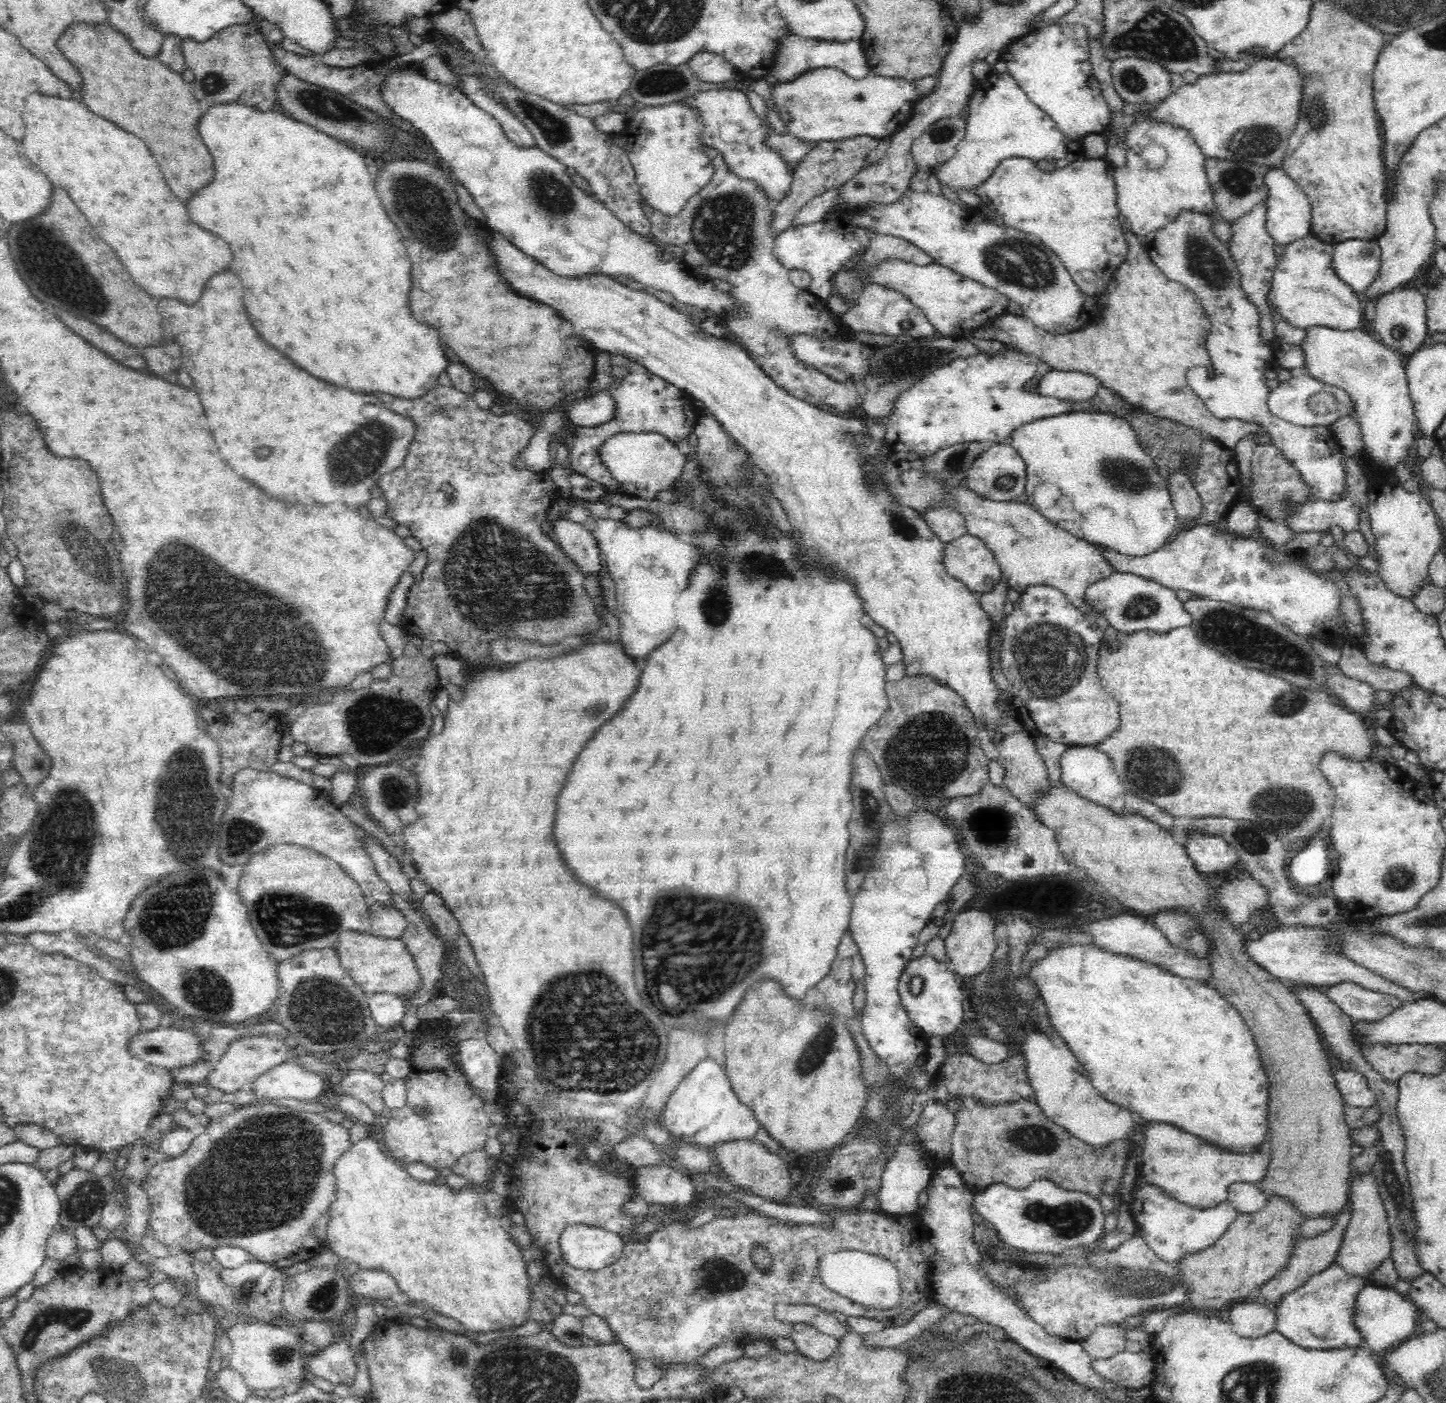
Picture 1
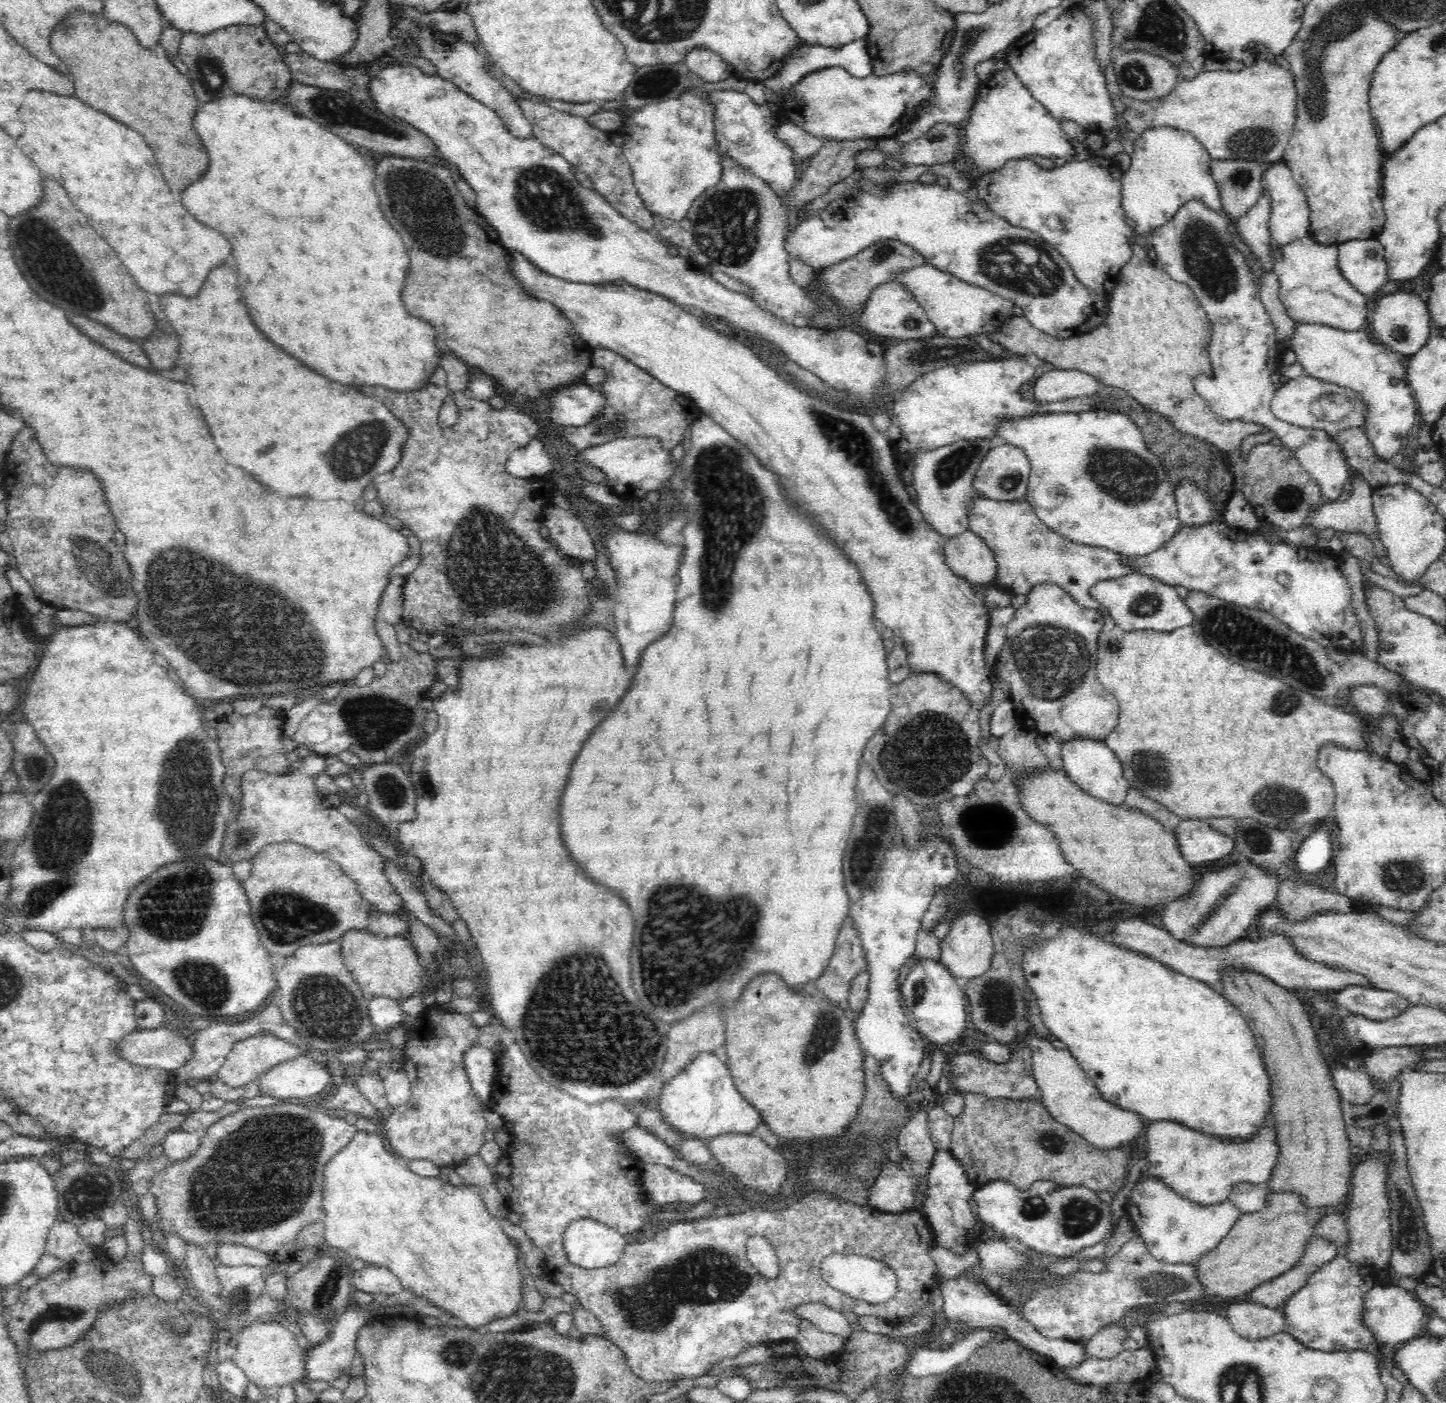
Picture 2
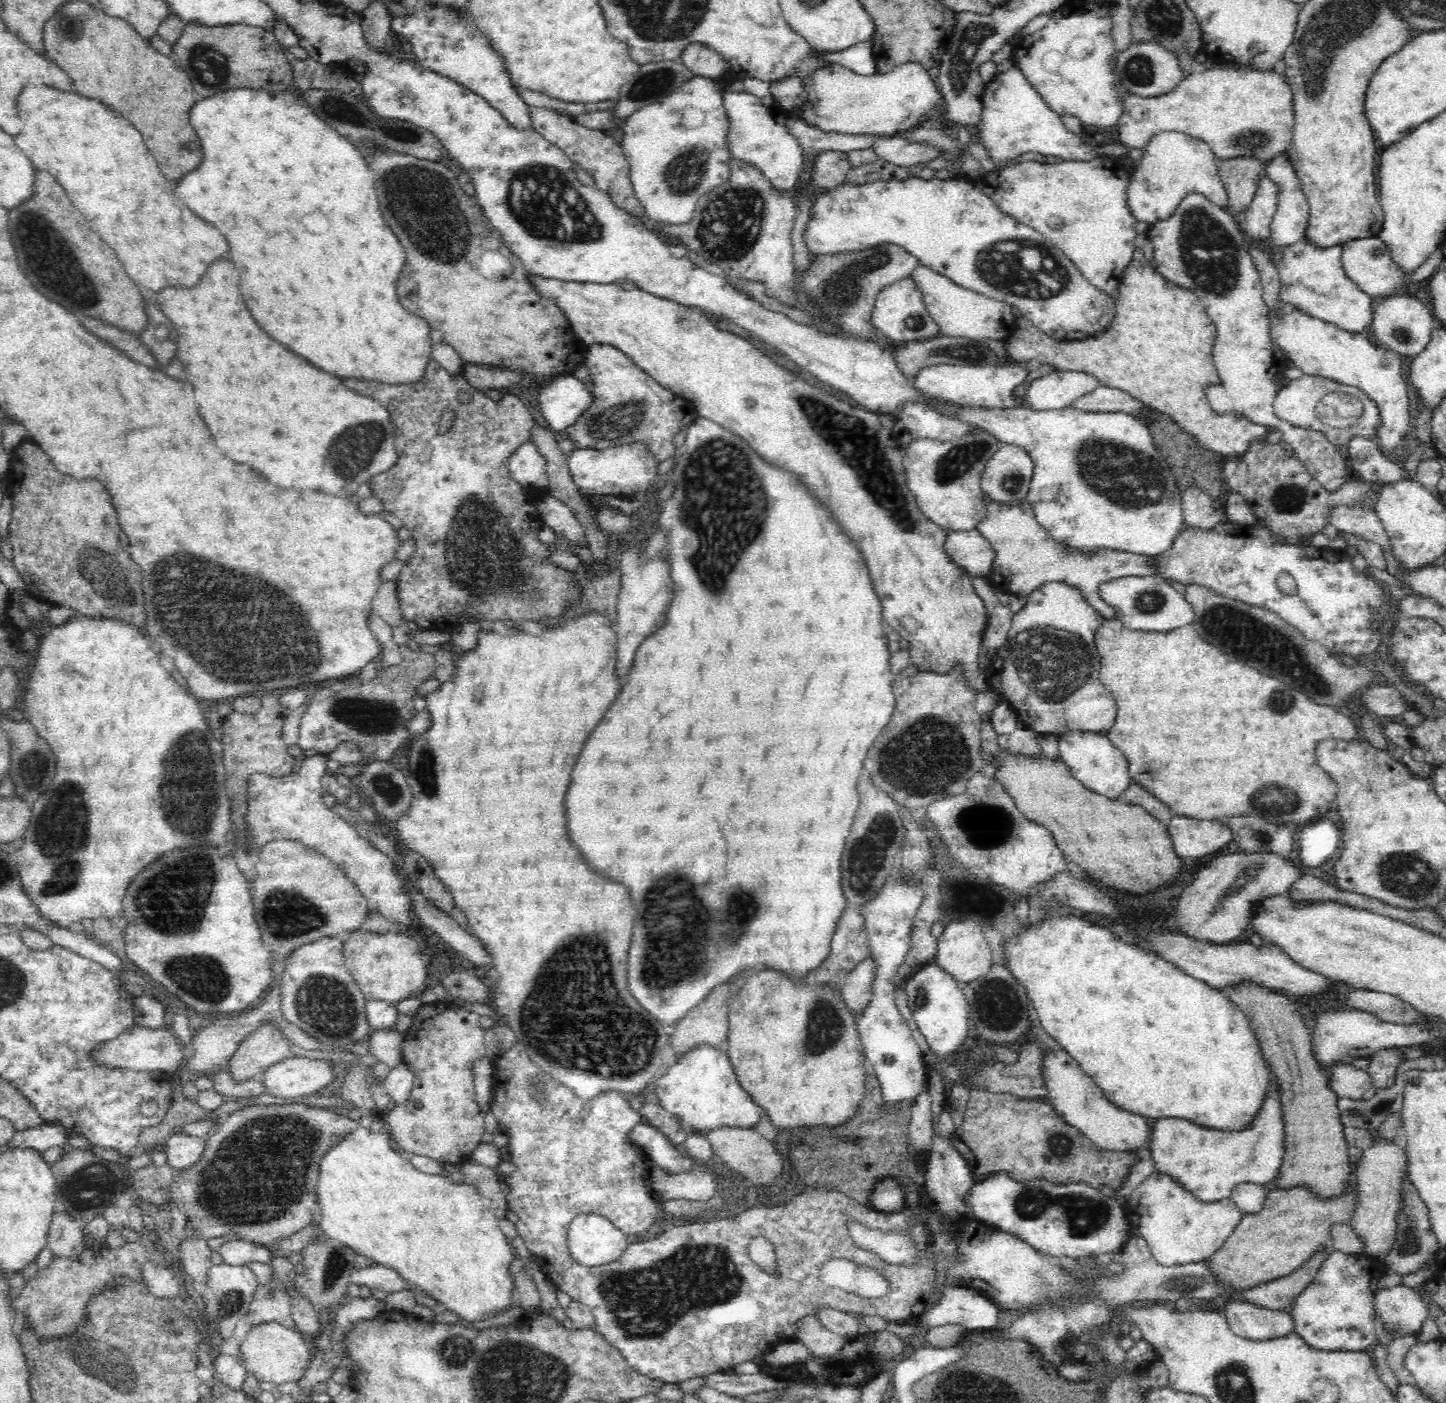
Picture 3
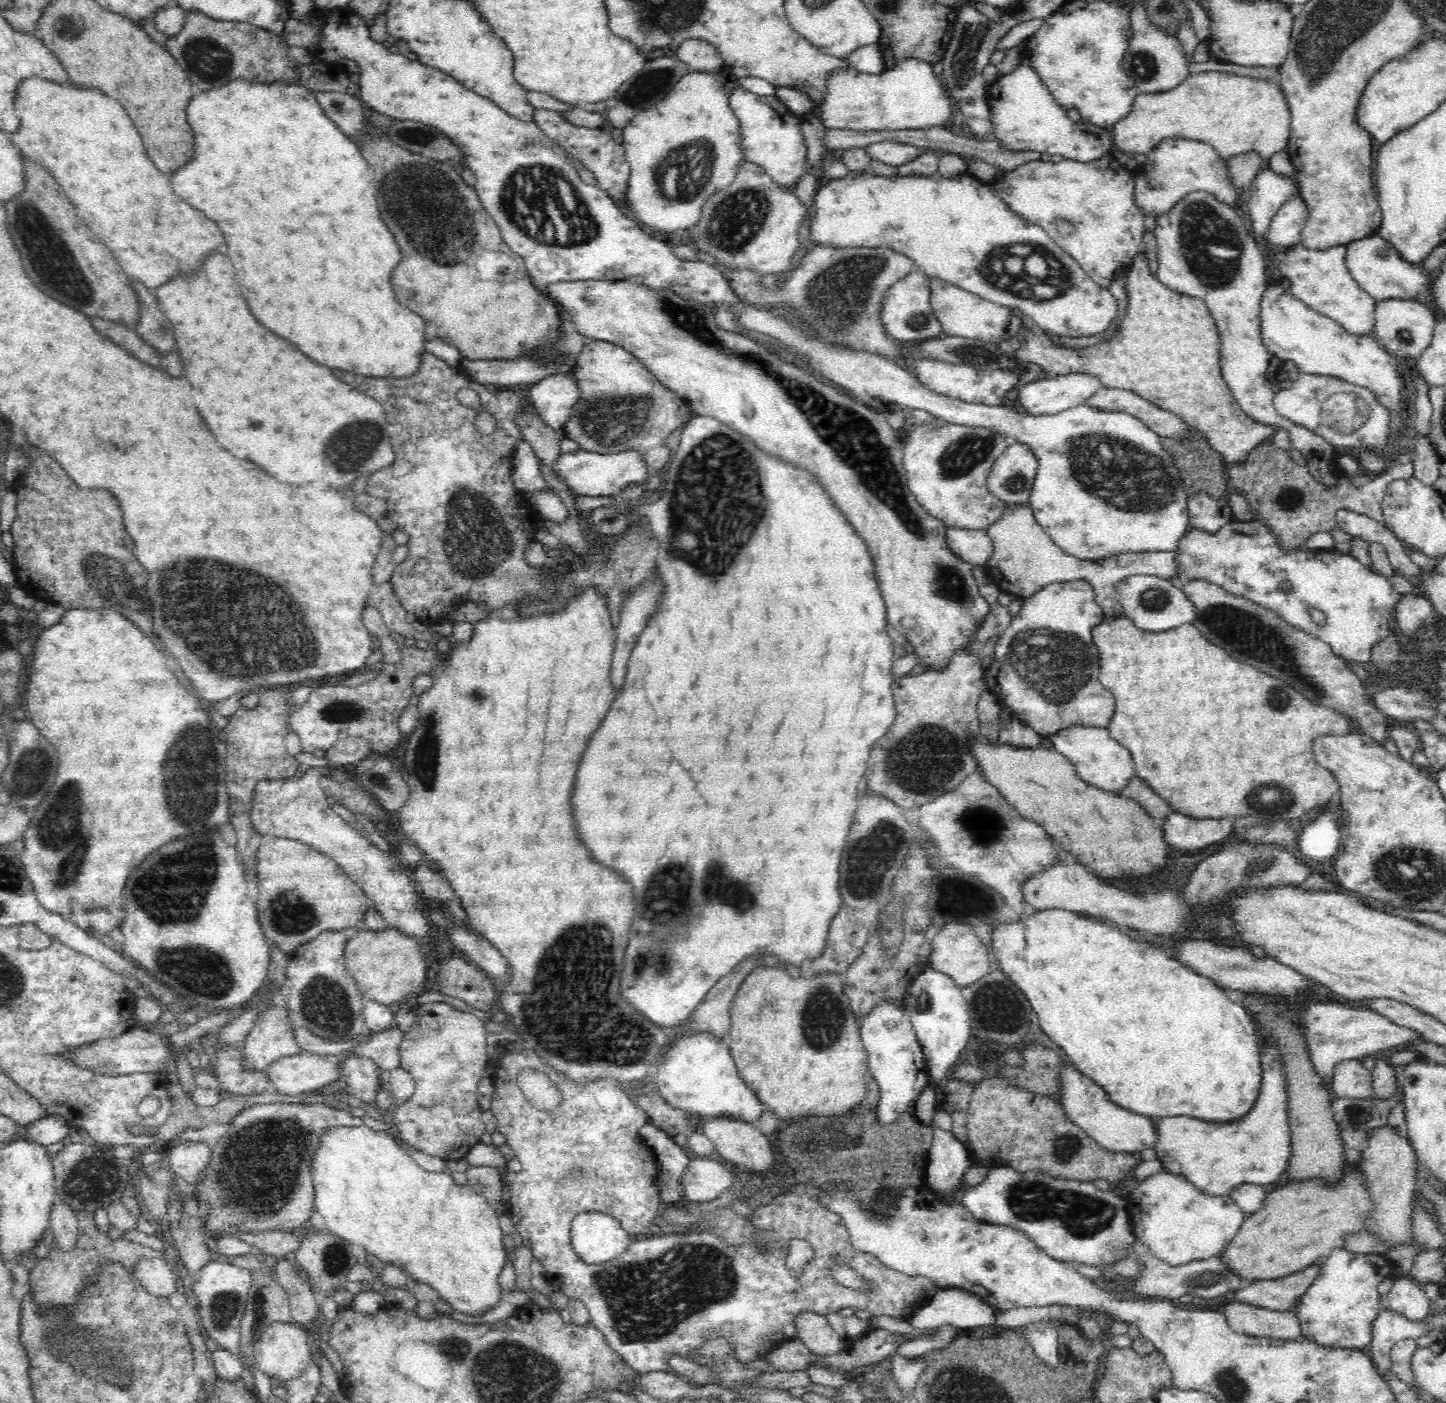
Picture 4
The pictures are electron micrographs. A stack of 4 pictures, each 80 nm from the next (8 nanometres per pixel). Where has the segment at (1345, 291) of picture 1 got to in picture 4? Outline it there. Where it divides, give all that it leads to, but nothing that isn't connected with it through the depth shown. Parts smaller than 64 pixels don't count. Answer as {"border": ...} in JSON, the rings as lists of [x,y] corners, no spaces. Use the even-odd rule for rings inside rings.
{"border":[[[1299,243],[1287,250],[1283,262],[1274,266],[1291,296],[1318,314],[1336,321],[1350,334],[1364,336],[1374,328],[1377,301],[1368,292],[1362,291],[1358,282],[1354,281],[1345,262],[1346,254],[1346,245],[1320,251],[1305,248]]]}

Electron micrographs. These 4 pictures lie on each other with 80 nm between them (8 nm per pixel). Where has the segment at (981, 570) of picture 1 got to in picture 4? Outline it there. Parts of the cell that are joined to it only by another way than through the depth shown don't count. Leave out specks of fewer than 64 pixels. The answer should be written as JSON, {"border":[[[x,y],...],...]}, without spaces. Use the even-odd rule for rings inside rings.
{"border":[[[947,527],[945,531],[947,545],[958,558],[972,566],[986,567],[993,553],[993,542],[986,530]]]}

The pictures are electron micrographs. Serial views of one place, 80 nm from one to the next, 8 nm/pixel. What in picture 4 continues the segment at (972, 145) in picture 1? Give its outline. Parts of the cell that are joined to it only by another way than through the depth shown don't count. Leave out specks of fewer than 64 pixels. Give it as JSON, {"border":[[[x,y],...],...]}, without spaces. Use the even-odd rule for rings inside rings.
{"border":[[[1020,62],[1011,73],[1000,76],[990,86],[987,100],[990,103],[990,123],[994,127],[990,136],[1000,141],[1004,149],[1035,150],[1042,154],[1048,152],[1051,156],[1061,154],[1065,159],[1081,163],[1109,156],[1114,149],[1105,129],[1098,128],[1100,132],[1097,136],[1096,132],[1092,134],[1084,128],[1086,122],[1082,118],[1072,121],[1067,110],[1058,105],[1046,84],[1026,62]]]}

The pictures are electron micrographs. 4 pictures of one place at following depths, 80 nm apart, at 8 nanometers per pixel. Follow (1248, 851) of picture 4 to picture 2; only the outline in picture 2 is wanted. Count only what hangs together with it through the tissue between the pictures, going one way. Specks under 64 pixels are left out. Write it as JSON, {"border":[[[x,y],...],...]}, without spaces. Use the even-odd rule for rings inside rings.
{"border":[[[1242,856],[1232,857],[1219,865],[1220,870],[1202,874],[1193,893],[1166,904],[1161,926],[1174,938],[1199,947],[1229,945],[1239,940],[1254,918],[1275,902],[1282,874],[1264,871]]]}

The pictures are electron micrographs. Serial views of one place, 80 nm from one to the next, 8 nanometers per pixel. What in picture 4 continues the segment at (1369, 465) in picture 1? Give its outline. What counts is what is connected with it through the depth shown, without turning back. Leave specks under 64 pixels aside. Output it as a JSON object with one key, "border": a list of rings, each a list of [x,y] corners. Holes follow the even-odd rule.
{"border":[[[1277,279],[1274,284],[1267,286],[1260,303],[1259,317],[1261,320],[1262,342],[1274,357],[1278,357],[1282,362],[1292,361],[1298,366],[1300,373],[1335,376],[1346,382],[1370,389],[1378,397],[1378,401],[1390,411],[1390,431],[1394,433],[1399,426],[1402,426],[1402,421],[1405,418],[1403,410],[1406,405],[1404,402],[1400,402],[1400,398],[1402,398],[1402,389],[1406,387],[1406,382],[1396,370],[1398,362],[1395,356],[1386,352],[1378,341],[1368,335],[1356,336],[1350,334],[1336,321],[1318,314],[1308,305],[1291,296],[1282,284],[1282,279]]]}

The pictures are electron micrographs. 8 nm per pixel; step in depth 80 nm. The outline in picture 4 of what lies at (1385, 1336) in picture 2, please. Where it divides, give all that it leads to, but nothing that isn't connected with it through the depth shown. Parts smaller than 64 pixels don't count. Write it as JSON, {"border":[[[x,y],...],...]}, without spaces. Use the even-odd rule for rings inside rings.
{"border":[[[1399,1276],[1387,1297],[1380,1298],[1383,1310],[1398,1312],[1399,1316],[1411,1322],[1424,1320],[1430,1313],[1430,1298],[1426,1296],[1424,1285],[1417,1283],[1408,1276]]]}

